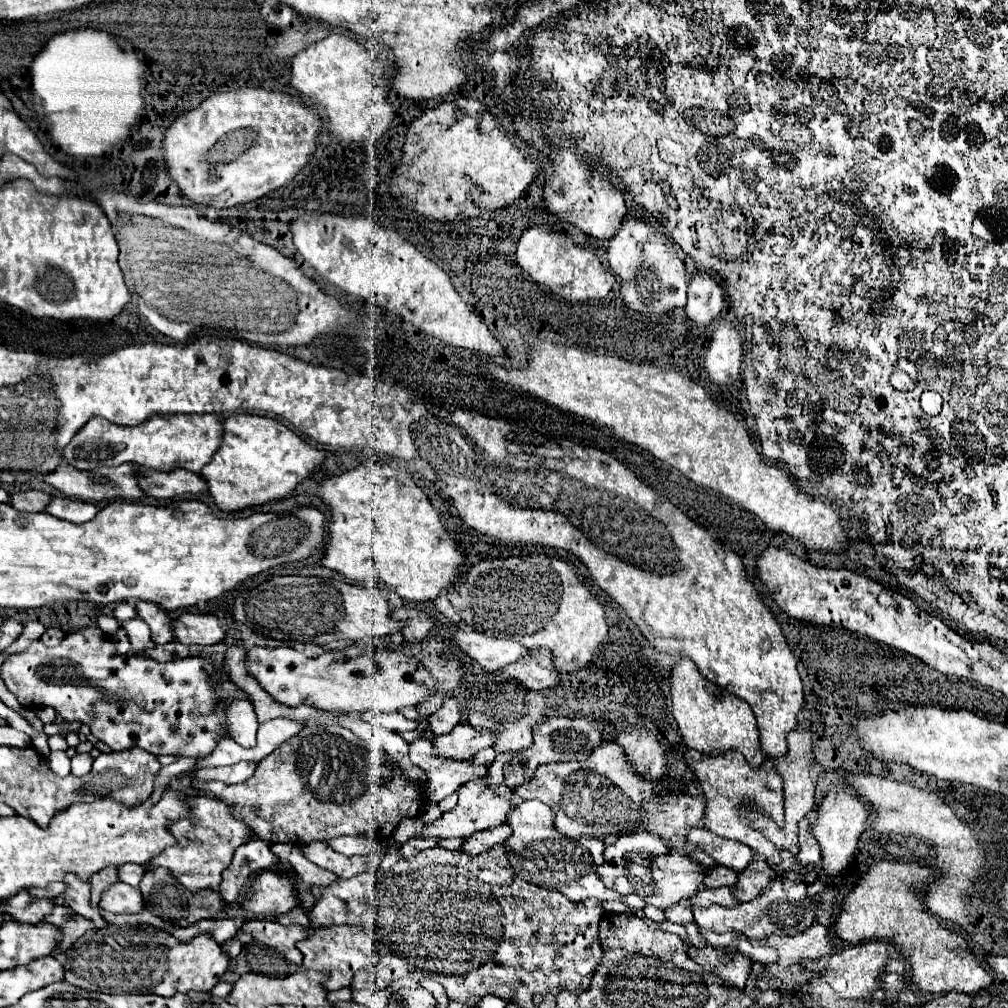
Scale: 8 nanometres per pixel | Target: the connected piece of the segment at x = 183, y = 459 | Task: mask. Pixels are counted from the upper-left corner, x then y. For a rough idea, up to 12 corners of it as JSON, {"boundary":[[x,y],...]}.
{"boundary":[[221,414],[91,418],[65,446],[79,470],[137,462],[199,472]]}

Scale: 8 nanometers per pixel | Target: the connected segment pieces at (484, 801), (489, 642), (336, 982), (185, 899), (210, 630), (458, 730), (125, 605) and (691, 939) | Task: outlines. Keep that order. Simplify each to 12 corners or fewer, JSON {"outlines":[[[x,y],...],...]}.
{"outlines":[[[483,778],[459,788],[451,812],[423,836],[469,838],[513,810]],[[458,630],[453,640],[495,672],[529,656],[519,642]],[[359,926],[317,928],[297,948],[303,968],[329,974],[327,990],[349,986],[375,964]],[[147,870],[145,908],[179,926],[215,918],[219,892],[187,892],[169,870]],[[181,614],[175,636],[183,644],[225,642],[213,614]],[[469,724],[437,736],[439,756],[471,760],[497,734]],[[131,602],[115,606],[115,618],[137,618],[137,610]],[[687,924],[687,942],[697,948],[707,946],[695,924]]]}

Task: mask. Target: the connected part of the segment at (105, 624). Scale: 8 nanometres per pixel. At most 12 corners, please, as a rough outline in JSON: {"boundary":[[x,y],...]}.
{"boundary":[[99,616],[97,626],[113,636],[120,627],[116,619]]}

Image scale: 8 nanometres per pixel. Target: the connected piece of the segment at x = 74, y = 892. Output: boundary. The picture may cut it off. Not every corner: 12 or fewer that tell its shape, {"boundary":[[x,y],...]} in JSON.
{"boundary":[[67,876],[69,890],[57,898],[77,914],[107,926],[97,908],[89,904],[89,886],[77,876]]}

